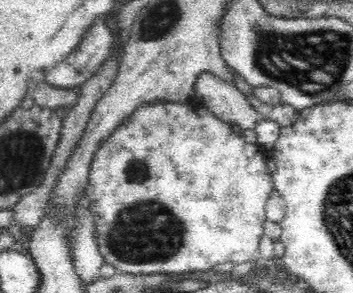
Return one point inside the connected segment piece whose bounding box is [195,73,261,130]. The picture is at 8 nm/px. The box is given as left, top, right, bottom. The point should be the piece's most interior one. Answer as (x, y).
(223, 99)

